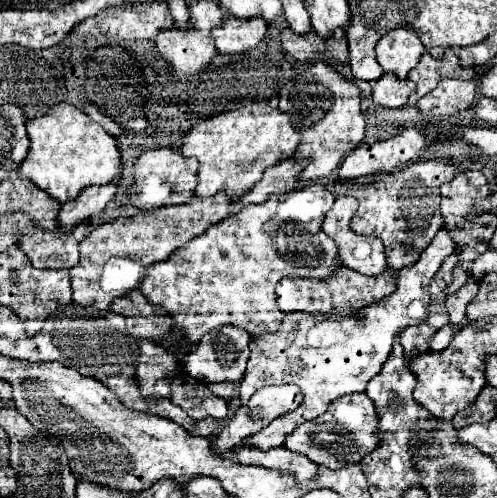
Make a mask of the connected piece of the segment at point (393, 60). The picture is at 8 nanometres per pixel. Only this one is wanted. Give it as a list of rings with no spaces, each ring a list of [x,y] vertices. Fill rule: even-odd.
[[[398,28],[382,36],[376,44],[376,58],[384,72],[394,72],[398,78],[406,78],[406,74],[420,62],[424,54],[424,46],[418,40],[416,32],[410,28]],[[410,32],[410,40],[408,34]]]

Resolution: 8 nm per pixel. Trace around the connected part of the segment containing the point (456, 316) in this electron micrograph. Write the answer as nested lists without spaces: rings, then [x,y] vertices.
[[[468,278],[468,282],[454,294],[450,294],[446,298],[446,310],[448,310],[448,316],[450,316],[450,322],[452,326],[456,324],[462,324],[464,322],[464,310],[466,310],[466,304],[476,296],[478,292],[478,282],[474,278]]]

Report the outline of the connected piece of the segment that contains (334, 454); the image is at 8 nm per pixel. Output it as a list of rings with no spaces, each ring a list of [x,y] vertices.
[[[366,394],[342,396],[330,404],[330,412],[318,416],[318,420],[308,420],[298,432],[286,438],[286,448],[298,454],[304,454],[312,462],[326,468],[346,468],[348,464],[360,464],[364,456],[374,452],[380,444],[378,432],[378,414],[372,400]]]

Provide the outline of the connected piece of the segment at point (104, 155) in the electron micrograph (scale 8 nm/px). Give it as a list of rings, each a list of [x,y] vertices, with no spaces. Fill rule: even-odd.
[[[60,102],[52,106],[44,116],[26,122],[30,150],[20,164],[20,172],[30,176],[38,188],[50,192],[60,204],[74,200],[78,192],[92,184],[108,184],[122,176],[122,158],[116,148],[114,136],[110,136],[98,122],[72,104]]]

